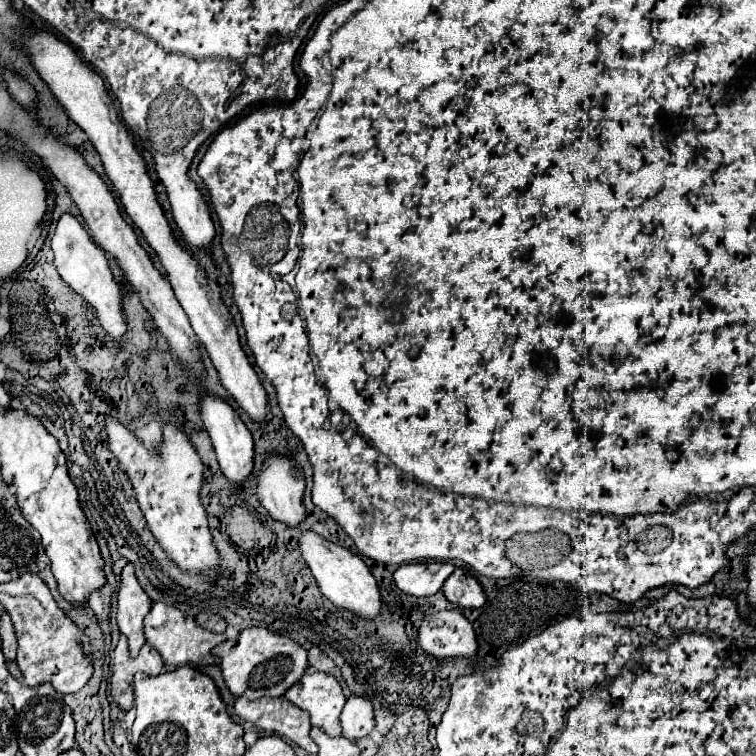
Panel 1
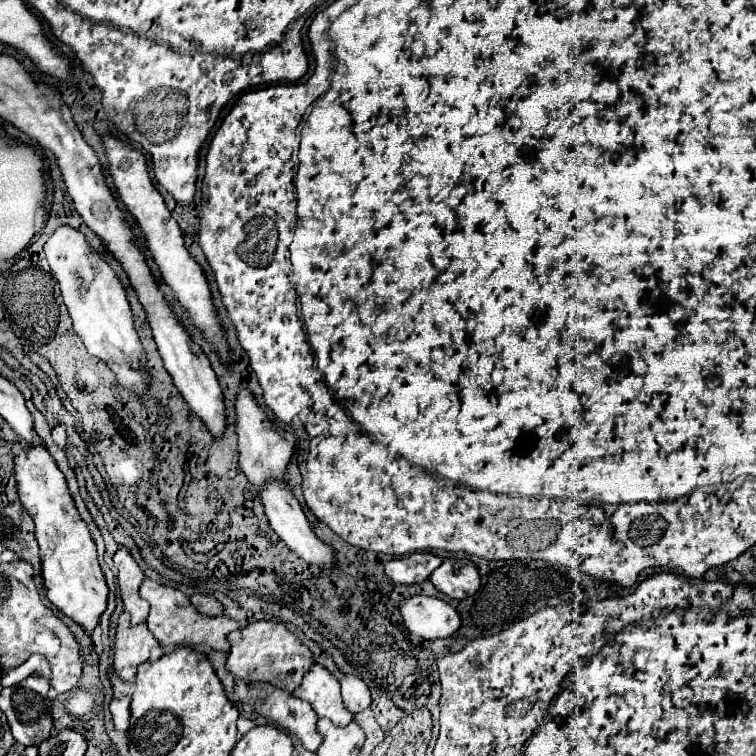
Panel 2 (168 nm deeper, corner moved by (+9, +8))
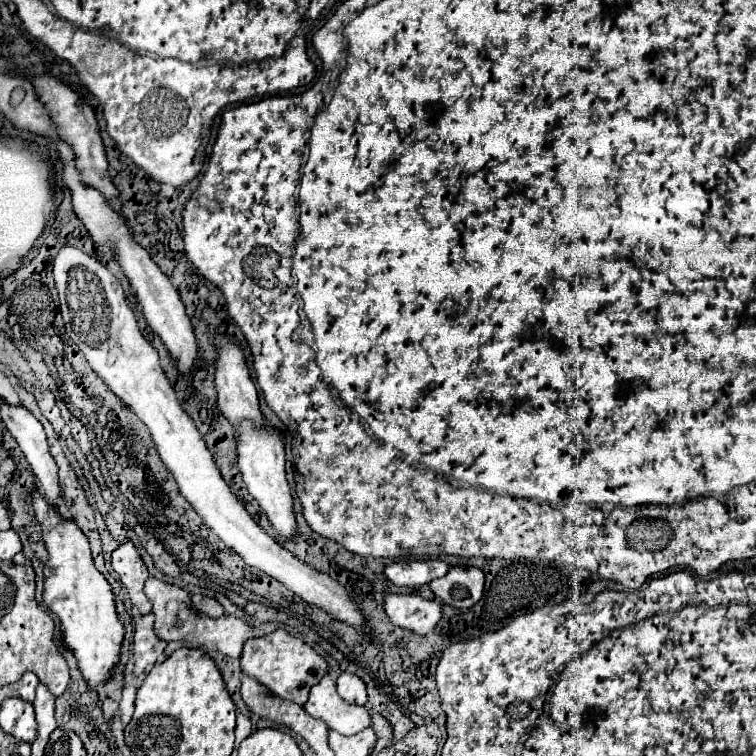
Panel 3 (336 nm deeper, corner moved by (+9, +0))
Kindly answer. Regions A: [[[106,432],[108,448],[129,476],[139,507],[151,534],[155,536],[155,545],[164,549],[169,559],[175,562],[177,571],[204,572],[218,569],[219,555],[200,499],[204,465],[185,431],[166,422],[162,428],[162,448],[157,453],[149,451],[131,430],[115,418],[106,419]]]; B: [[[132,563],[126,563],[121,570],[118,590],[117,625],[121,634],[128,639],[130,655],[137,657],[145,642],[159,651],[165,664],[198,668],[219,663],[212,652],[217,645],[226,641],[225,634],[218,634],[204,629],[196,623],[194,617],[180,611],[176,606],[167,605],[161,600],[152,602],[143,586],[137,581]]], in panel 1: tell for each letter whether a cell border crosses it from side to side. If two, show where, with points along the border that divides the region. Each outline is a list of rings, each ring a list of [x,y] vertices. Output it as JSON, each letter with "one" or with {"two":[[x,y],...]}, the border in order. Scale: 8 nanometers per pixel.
{"A":"one","B":{"two":[[152,602],[143,620],[143,632],[146,641]]}}

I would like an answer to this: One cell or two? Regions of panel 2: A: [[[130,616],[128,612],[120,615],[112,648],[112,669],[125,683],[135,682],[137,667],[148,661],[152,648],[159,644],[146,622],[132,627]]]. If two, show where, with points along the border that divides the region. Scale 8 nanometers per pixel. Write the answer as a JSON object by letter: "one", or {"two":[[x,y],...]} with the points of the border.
{"A":"one"}

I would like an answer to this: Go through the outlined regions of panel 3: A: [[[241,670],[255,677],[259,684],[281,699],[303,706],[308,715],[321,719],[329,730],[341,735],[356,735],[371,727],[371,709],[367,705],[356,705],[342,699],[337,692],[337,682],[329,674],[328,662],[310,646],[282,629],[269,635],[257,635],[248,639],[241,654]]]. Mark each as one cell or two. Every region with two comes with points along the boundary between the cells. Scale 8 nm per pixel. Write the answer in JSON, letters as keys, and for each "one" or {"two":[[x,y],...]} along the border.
{"A":{"two":[[328,674],[309,690],[307,701],[303,706]]}}

